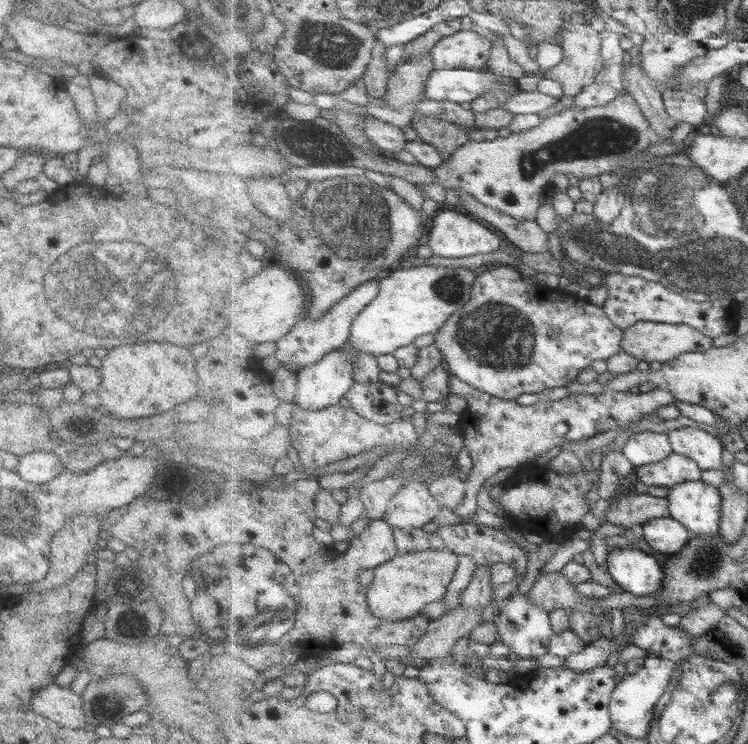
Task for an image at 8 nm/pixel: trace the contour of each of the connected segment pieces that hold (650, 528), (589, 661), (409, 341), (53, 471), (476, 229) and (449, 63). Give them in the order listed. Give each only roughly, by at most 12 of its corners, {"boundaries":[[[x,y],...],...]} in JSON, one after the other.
{"boundaries":[[[674,517],[650,520],[641,529],[664,554],[682,552],[694,532]],[[598,638],[565,667],[590,672],[607,666],[620,648],[617,640]],[[396,267],[350,344],[379,357],[438,335],[480,273]],[[56,454],[20,457],[16,472],[26,482],[48,484],[66,468]],[[446,210],[428,246],[446,258],[498,252],[506,242],[473,216]],[[465,28],[432,54],[438,69],[485,70],[496,45]]]}

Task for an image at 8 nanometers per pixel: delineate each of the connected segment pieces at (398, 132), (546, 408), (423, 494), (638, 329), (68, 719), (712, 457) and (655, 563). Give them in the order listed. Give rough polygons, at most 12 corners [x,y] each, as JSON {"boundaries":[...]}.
{"boundaries":[[[372,116],[364,127],[383,155],[407,150],[404,127]],[[454,374],[474,466],[463,519],[500,470],[558,446],[636,428],[672,392],[574,393],[523,406]],[[425,482],[404,485],[383,518],[417,531],[437,520],[442,504]],[[638,322],[623,350],[651,365],[706,352],[714,339],[688,324]],[[51,683],[33,712],[68,728],[89,728],[81,695]],[[698,427],[668,433],[675,453],[725,471],[725,445]],[[613,547],[614,581],[636,596],[656,596],[664,563],[641,549]]]}

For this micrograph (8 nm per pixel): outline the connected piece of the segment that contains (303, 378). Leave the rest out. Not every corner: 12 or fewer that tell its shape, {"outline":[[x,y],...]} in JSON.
{"outline":[[345,347],[298,372],[294,403],[339,405],[357,383]]}

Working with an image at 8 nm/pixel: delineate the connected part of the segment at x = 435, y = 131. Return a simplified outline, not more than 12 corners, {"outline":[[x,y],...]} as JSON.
{"outline":[[436,116],[411,124],[450,161],[471,142],[471,129]]}

